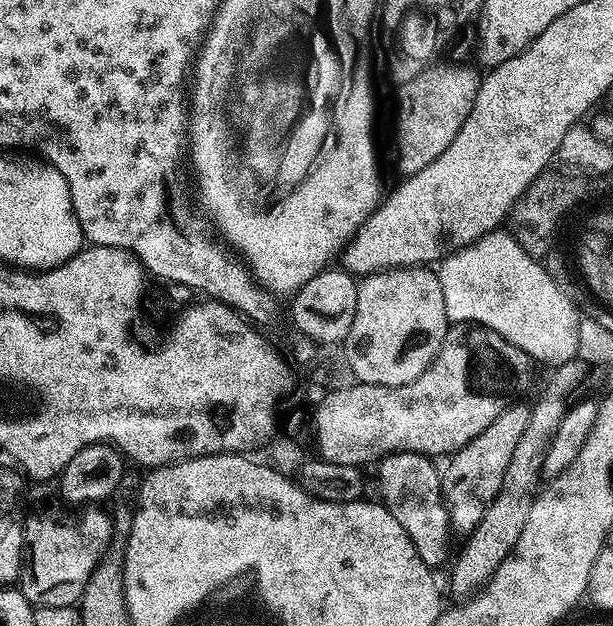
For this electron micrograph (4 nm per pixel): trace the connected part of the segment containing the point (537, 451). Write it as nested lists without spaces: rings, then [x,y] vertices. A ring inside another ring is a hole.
[[[579,359],[565,362],[557,366],[548,386],[540,395],[540,399],[531,404],[532,418],[526,424],[526,431],[522,439],[518,439],[518,447],[506,467],[506,475],[502,475],[502,487],[498,495],[488,504],[484,517],[471,533],[467,534],[460,554],[451,562],[452,565],[452,593],[456,599],[471,599],[481,592],[492,580],[498,567],[507,557],[512,556],[518,535],[522,535],[522,527],[526,527],[526,519],[530,515],[530,507],[536,501],[536,494],[542,485],[542,474],[546,463],[546,451],[550,451],[552,437],[558,431],[564,414],[570,408],[568,396],[576,389],[576,384],[584,375],[586,365]]]

